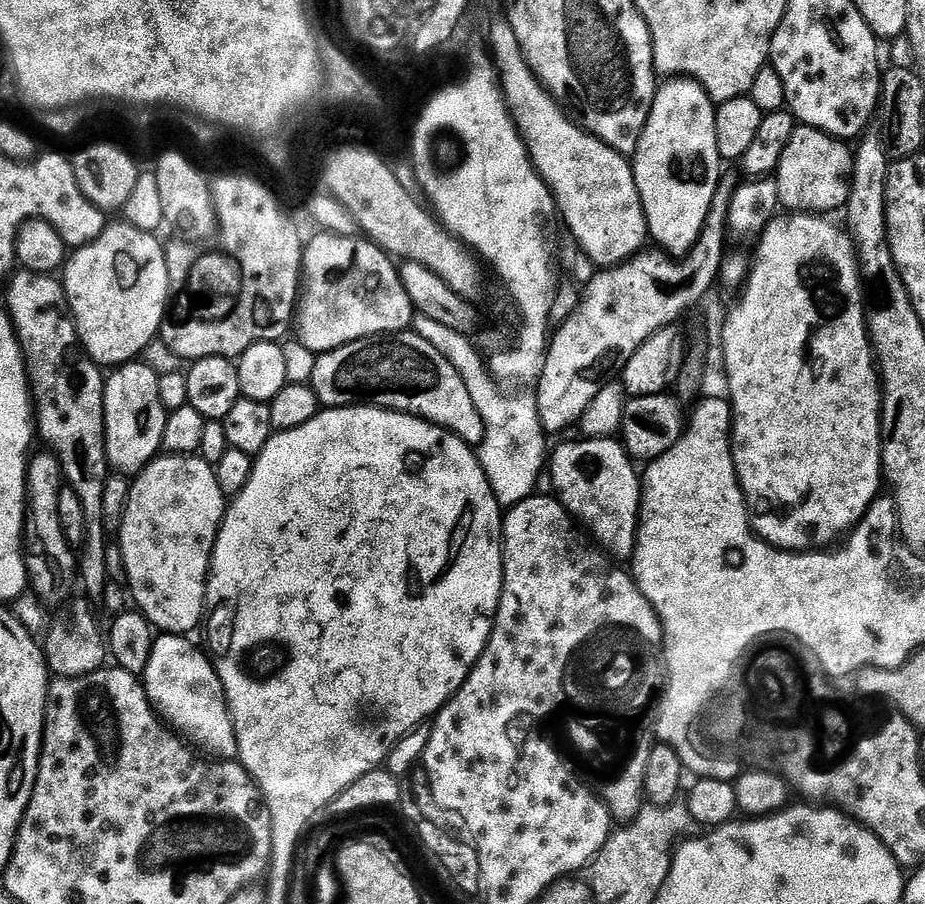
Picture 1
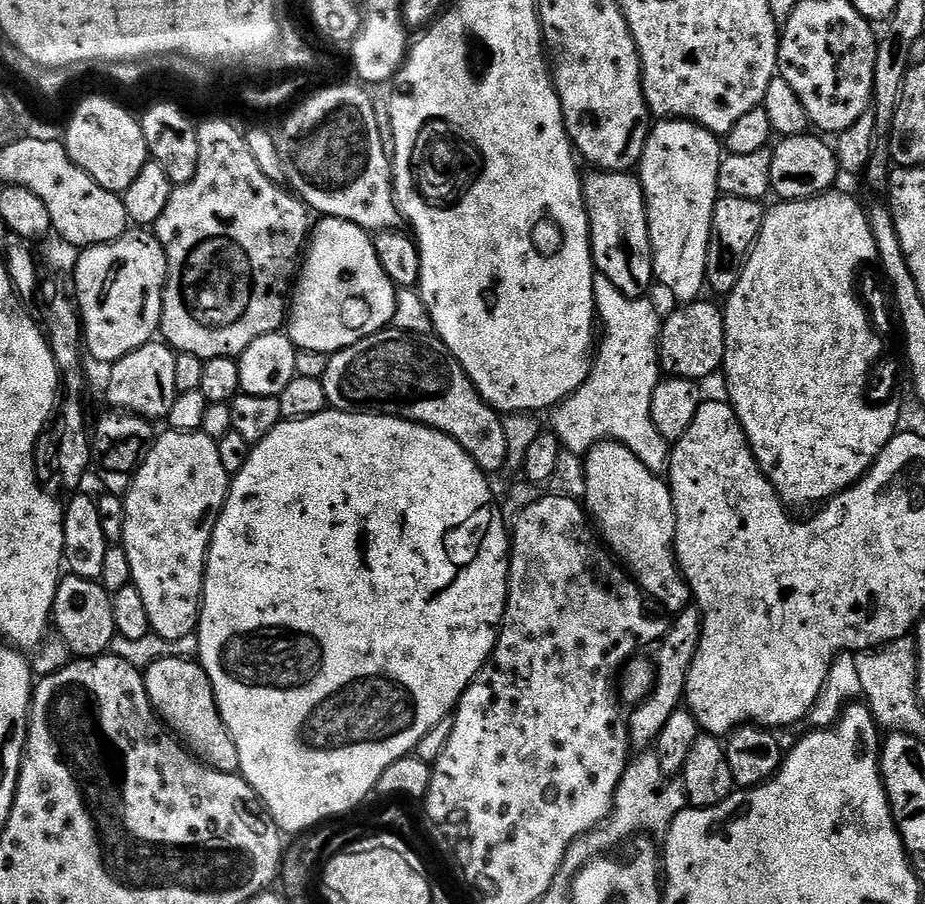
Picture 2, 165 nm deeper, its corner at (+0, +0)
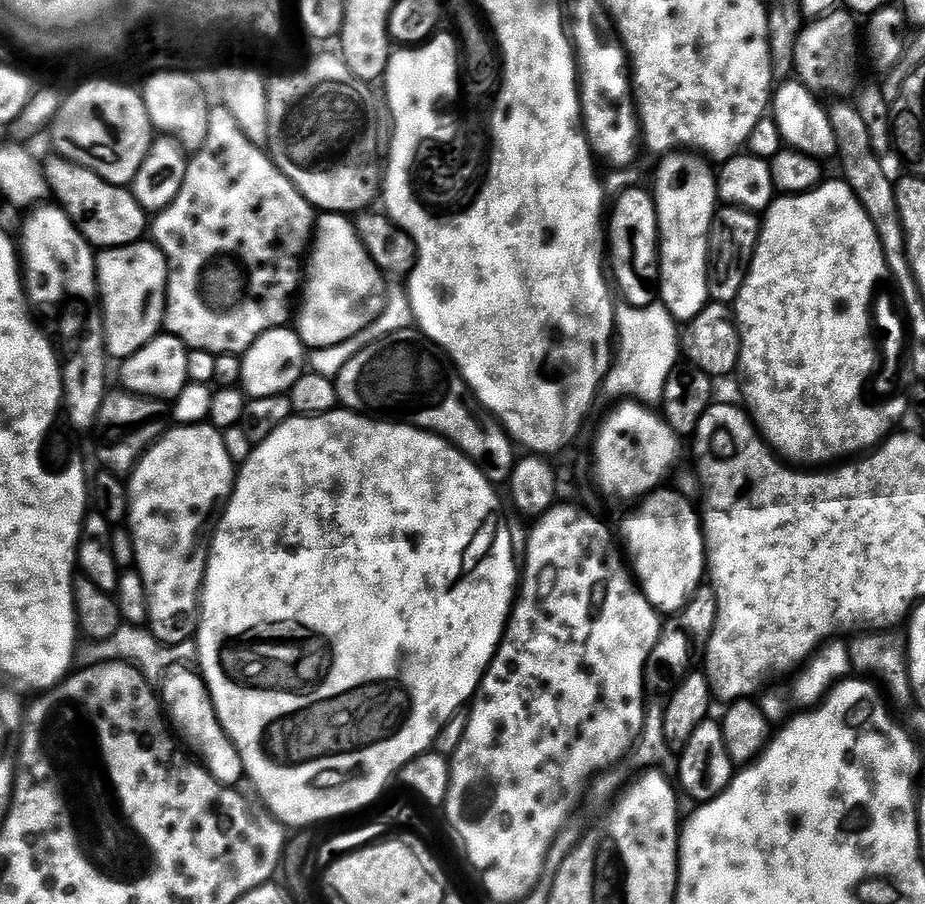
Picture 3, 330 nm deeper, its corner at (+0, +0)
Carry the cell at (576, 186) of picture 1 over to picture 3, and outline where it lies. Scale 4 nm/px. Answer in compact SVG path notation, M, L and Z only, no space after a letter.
M628 188L617 198L613 208L611 205L606 220L606 244L610 249L610 272L618 292L620 287L624 295L621 296L623 303L635 308L657 303L660 290L660 231L656 201L651 191Z

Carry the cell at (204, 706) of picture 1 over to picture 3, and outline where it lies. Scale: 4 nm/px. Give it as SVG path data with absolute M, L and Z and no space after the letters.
M187 663L176 664L159 681L158 695L167 723L174 729L175 735L191 749L195 759L204 765L204 769L220 784L239 785L239 780L243 781L246 776L244 763L218 718L210 690L199 671Z

